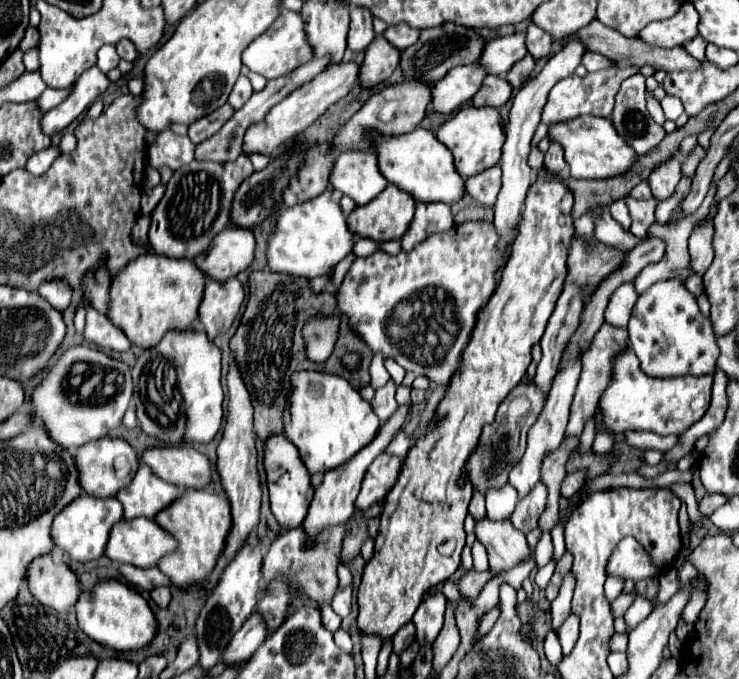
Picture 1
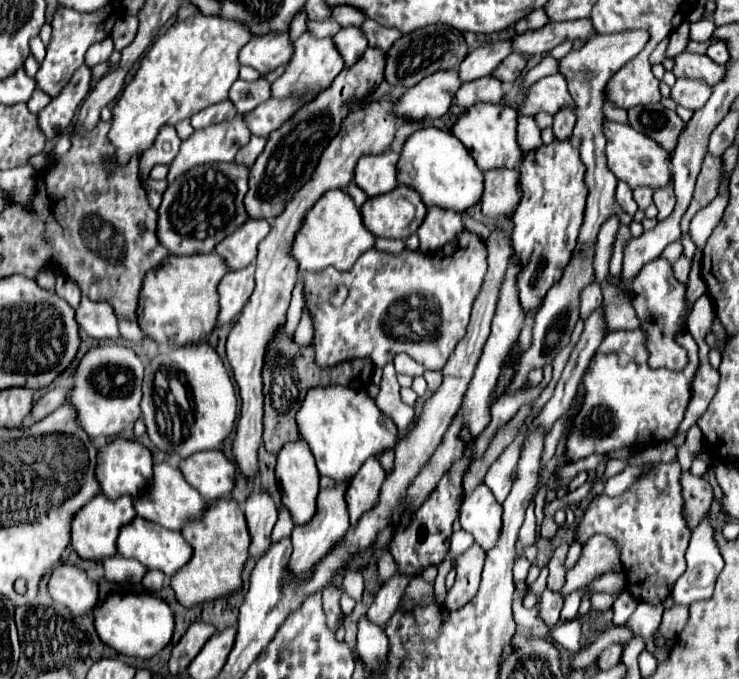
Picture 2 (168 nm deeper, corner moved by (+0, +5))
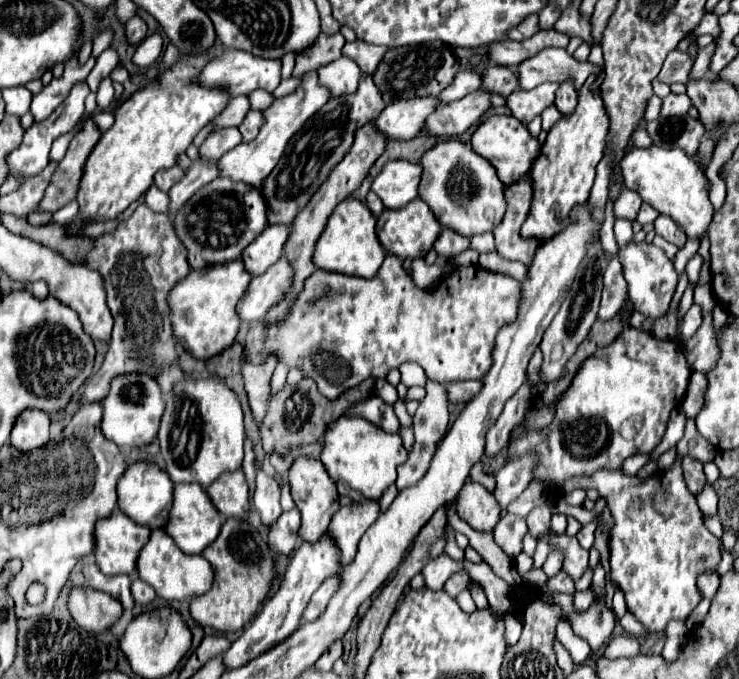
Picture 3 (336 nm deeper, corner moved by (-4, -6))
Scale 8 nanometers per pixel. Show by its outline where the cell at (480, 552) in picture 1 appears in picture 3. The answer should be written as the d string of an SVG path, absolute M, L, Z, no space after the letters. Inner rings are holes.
M459 570L459 572L455 572L455 574L445 582L445 588L443 588L443 590L447 590L447 594L449 594L451 598L455 598L461 590L467 590L469 586L471 586L471 576L469 576L467 572Z

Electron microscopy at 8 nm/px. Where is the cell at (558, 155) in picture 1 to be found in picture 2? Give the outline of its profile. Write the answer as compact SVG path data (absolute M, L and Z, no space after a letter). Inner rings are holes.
M563 107L553 115L553 131L557 139L571 139L571 131L575 127L575 113L571 107Z

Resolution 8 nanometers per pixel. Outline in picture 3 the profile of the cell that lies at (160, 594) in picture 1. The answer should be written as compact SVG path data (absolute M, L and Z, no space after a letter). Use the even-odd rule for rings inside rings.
M139 578L133 580L133 584L131 584L131 592L133 592L135 604L139 604L139 606L145 606L145 604L149 604L149 602L153 602L153 600L157 598L155 590L153 590L147 582L143 582L143 580L139 580Z

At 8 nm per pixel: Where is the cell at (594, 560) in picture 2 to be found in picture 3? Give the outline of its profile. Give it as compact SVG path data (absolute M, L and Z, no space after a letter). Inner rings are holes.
M565 534L553 536L553 544L555 544L555 548L561 548L565 552L563 570L573 580L579 580L589 570L589 550L583 550L577 544L577 538L569 538Z

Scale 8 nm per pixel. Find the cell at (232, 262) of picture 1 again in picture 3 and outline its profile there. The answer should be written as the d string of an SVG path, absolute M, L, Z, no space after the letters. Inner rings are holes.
M283 224L267 226L245 250L243 264L251 276L263 274L269 266L273 266L283 256L283 244L289 236L289 228Z

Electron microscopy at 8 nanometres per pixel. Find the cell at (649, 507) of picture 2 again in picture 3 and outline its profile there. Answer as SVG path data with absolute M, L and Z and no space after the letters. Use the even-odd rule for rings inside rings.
M677 456L671 468L657 472L645 480L629 476L623 470L611 472L607 468L595 472L589 478L597 478L595 488L607 500L607 506L613 516L613 526L609 530L611 576L623 590L631 614L635 614L637 620L643 622L649 632L663 632L671 618L685 620L701 602L699 592L695 588L697 574L707 568L711 570L717 568L721 556L719 556L719 540L703 524L697 500L685 486L681 456Z

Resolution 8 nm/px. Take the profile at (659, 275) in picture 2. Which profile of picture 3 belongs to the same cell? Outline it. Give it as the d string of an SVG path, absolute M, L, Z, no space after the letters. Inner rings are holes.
M631 242L625 248L619 248L619 260L623 264L623 274L629 286L629 300L633 302L633 308L651 320L665 316L669 312L679 278L673 262L665 256L665 252L647 242L643 244Z

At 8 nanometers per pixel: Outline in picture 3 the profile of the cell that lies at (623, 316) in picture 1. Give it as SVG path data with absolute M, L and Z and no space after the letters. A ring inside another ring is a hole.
M621 218L615 220L615 240L617 240L617 246L619 246L619 248L621 248L623 244L631 242L631 238L633 238L631 224L633 224L633 222L629 222L629 220L621 220Z

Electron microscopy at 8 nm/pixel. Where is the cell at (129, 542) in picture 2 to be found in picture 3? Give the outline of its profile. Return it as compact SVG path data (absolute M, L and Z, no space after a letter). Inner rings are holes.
M161 528L151 530L151 540L139 552L137 576L151 584L159 598L163 600L187 600L195 594L203 594L213 584L213 570L211 564L203 556L187 556Z

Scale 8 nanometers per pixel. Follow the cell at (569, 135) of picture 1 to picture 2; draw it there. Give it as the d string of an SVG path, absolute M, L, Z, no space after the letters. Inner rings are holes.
M607 121L603 123L605 137L607 137L607 165L611 173L615 173L617 179L625 181L631 189L635 187L651 187L651 189L663 189L669 187L673 175L671 175L671 153L665 151L657 141L647 137L645 133L635 131L629 125Z

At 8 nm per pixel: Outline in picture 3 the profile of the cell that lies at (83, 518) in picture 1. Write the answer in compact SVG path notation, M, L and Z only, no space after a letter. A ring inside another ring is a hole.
M121 510L95 524L95 564L103 574L135 576L135 560L147 544L151 528L135 524Z

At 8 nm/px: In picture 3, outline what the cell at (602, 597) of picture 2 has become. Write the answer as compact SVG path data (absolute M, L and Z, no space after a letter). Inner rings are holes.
M588 588L582 592L576 592L573 600L574 608L577 612L582 613L587 611L594 600L593 594Z

